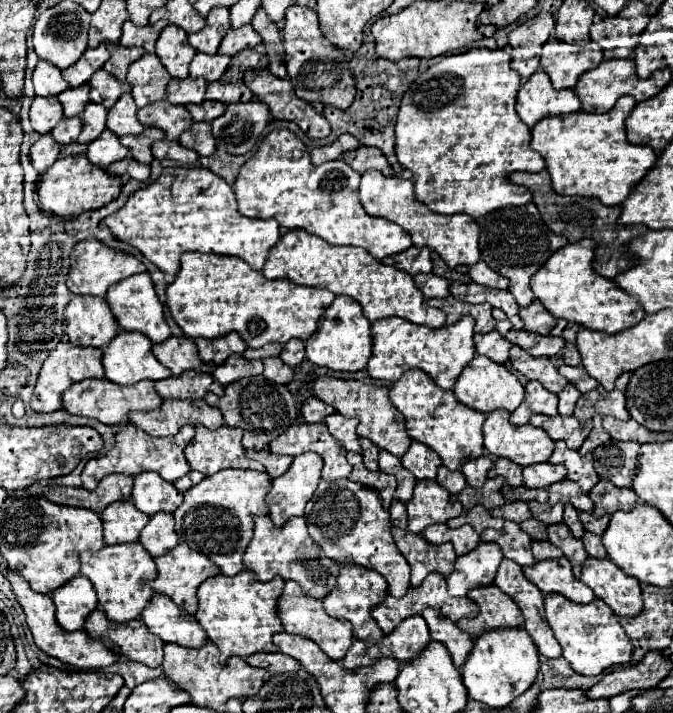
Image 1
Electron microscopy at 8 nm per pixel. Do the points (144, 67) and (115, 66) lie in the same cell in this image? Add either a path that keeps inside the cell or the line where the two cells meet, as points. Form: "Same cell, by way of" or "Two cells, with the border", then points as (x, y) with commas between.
Two cells, with the border (126, 82), (128, 69), (134, 64), (134, 61), (137, 61), (140, 57), (142, 57), (142, 55), (144, 55), (145, 52)

